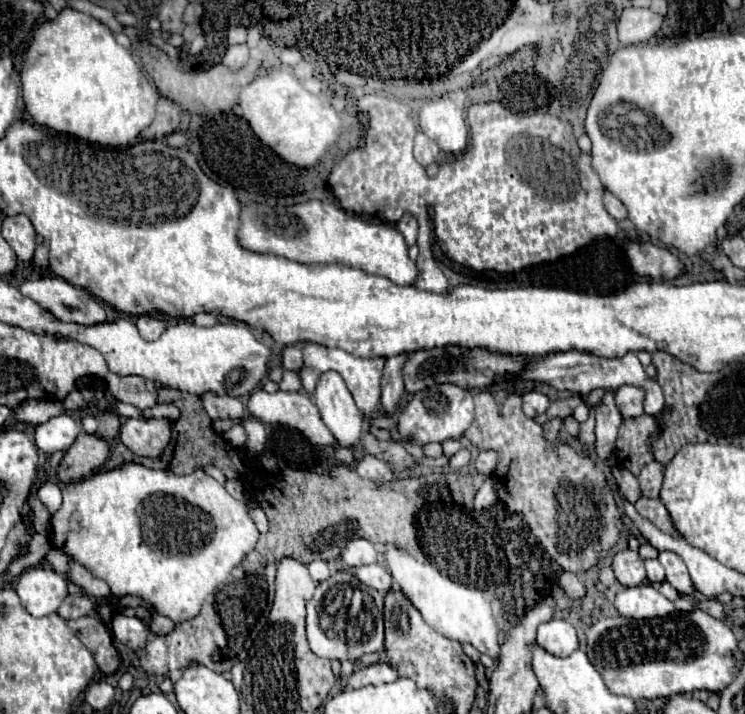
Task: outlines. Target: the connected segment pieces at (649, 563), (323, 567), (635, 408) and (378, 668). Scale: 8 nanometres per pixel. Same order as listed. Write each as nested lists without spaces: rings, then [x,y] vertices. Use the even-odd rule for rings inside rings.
[[[646,559],[644,561],[644,567],[646,567],[646,575],[648,575],[648,581],[650,583],[664,581],[664,567],[660,565],[658,559]]]
[[[312,561],[310,565],[308,565],[308,571],[310,571],[310,577],[316,581],[316,583],[320,583],[320,581],[324,581],[324,579],[328,579],[330,577],[330,571],[328,571],[328,565],[326,565],[326,561]]]
[[[624,385],[616,389],[616,405],[620,407],[620,413],[624,415],[624,419],[628,417],[640,417],[644,415],[642,403],[644,403],[644,391],[632,385]]]
[[[376,663],[370,667],[356,669],[344,683],[344,689],[360,689],[366,685],[380,685],[380,683],[390,683],[396,681],[398,673],[388,665],[388,663]]]

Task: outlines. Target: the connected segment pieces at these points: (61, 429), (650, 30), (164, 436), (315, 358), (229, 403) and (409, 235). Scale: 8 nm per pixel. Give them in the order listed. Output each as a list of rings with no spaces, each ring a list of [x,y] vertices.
[[[62,413],[48,419],[42,425],[36,425],[34,443],[40,451],[52,455],[56,451],[66,451],[76,441],[78,433],[80,429],[76,421],[68,413]]]
[[[626,7],[618,21],[618,39],[622,45],[636,45],[652,39],[666,21],[666,15],[654,13],[652,9]]]
[[[126,419],[120,441],[138,457],[158,457],[170,441],[168,419]]]
[[[306,343],[302,351],[304,351],[304,369],[300,371],[300,377],[302,377],[302,385],[304,385],[304,389],[308,393],[314,391],[318,375],[322,375],[324,371],[334,369],[334,371],[338,371],[344,377],[344,381],[346,381],[346,385],[348,385],[358,409],[366,417],[376,411],[376,407],[380,403],[380,377],[382,377],[382,367],[384,367],[386,359],[382,359],[382,357],[360,359],[360,357],[354,357],[354,355],[342,351],[342,349],[328,349],[328,347],[316,345],[316,343]]]
[[[204,393],[202,403],[210,419],[226,419],[226,417],[244,417],[246,407],[240,403],[240,399],[230,395],[216,395],[216,393]]]
[[[402,215],[402,219],[396,223],[398,231],[404,235],[406,243],[408,245],[414,245],[416,243],[416,237],[418,237],[418,221],[414,215]]]

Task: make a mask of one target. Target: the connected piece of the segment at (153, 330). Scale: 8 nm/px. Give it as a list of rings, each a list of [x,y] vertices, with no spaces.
[[[142,315],[136,319],[136,327],[140,331],[140,337],[142,339],[148,339],[148,341],[154,341],[162,335],[164,331],[164,321],[152,317],[152,315]]]

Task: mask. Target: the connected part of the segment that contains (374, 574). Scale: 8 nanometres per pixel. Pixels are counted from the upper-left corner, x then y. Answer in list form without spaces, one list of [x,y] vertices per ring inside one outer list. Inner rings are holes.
[[[378,563],[364,565],[364,567],[342,567],[342,571],[348,571],[348,573],[356,575],[358,581],[362,581],[368,587],[374,587],[380,593],[386,593],[392,587],[390,573],[382,565],[378,565]]]

